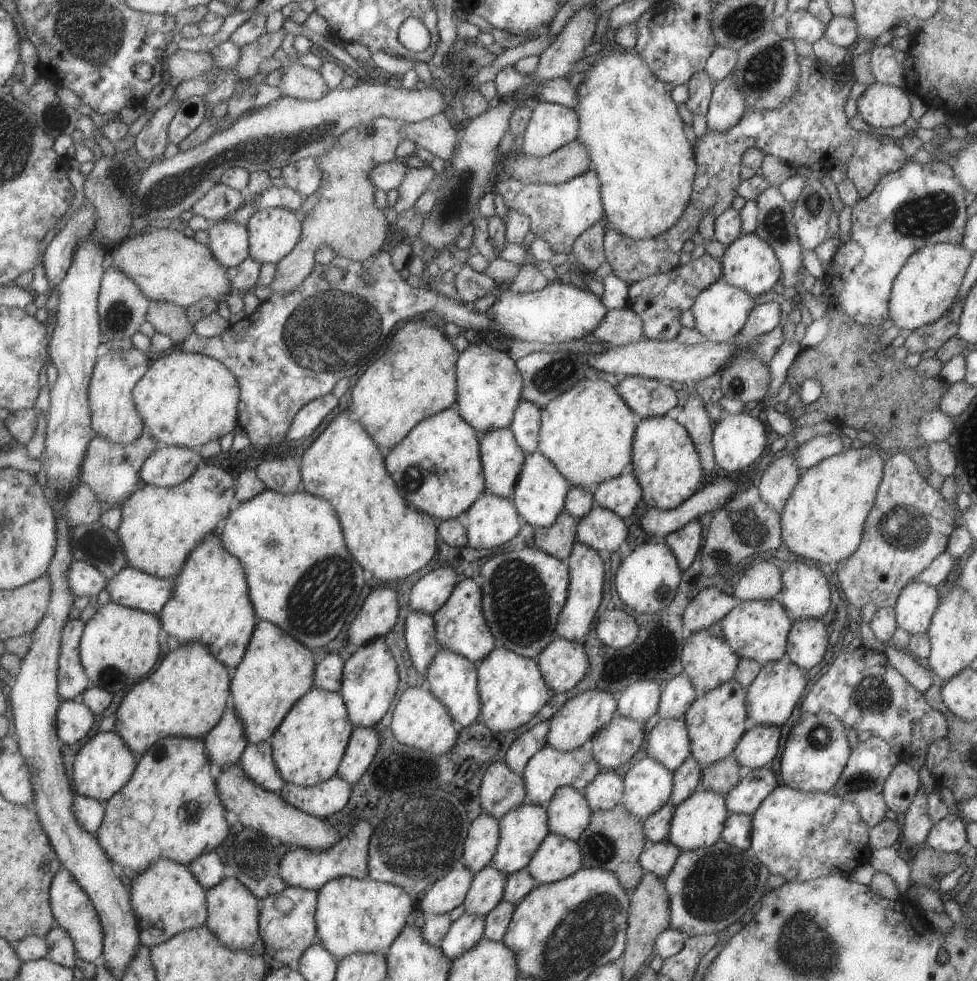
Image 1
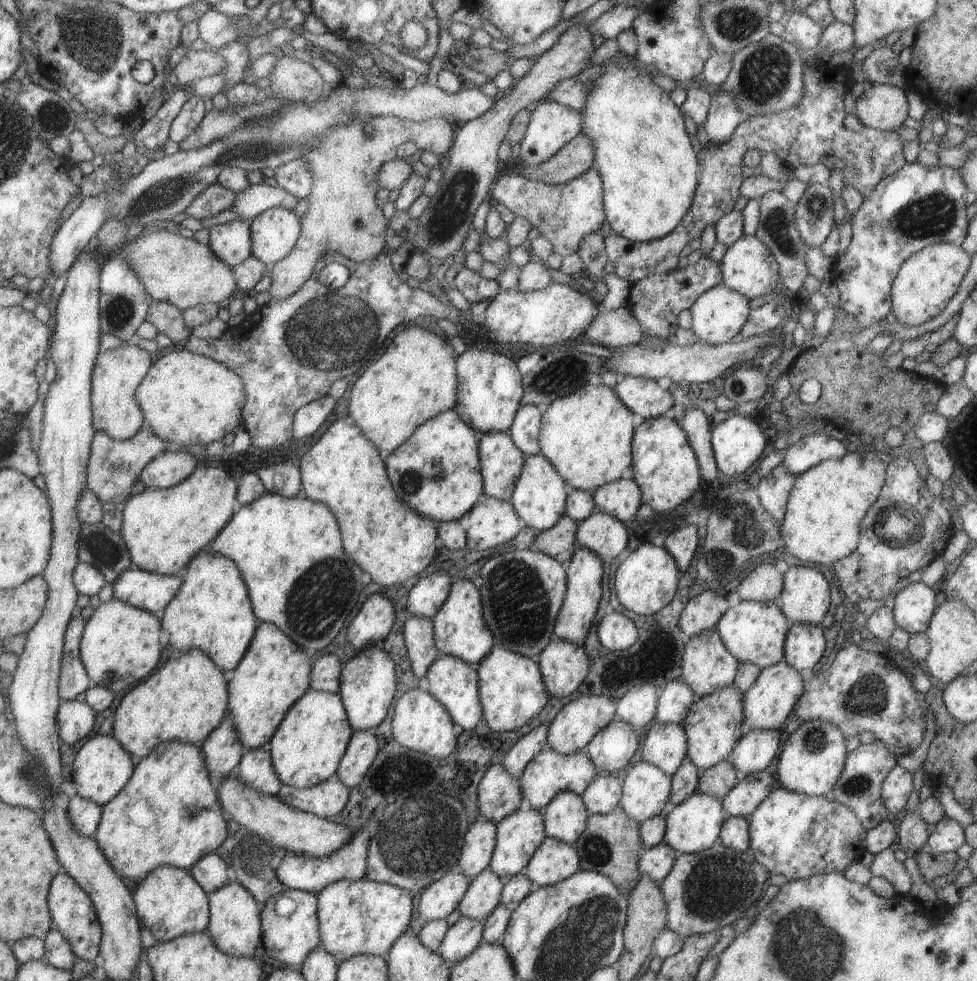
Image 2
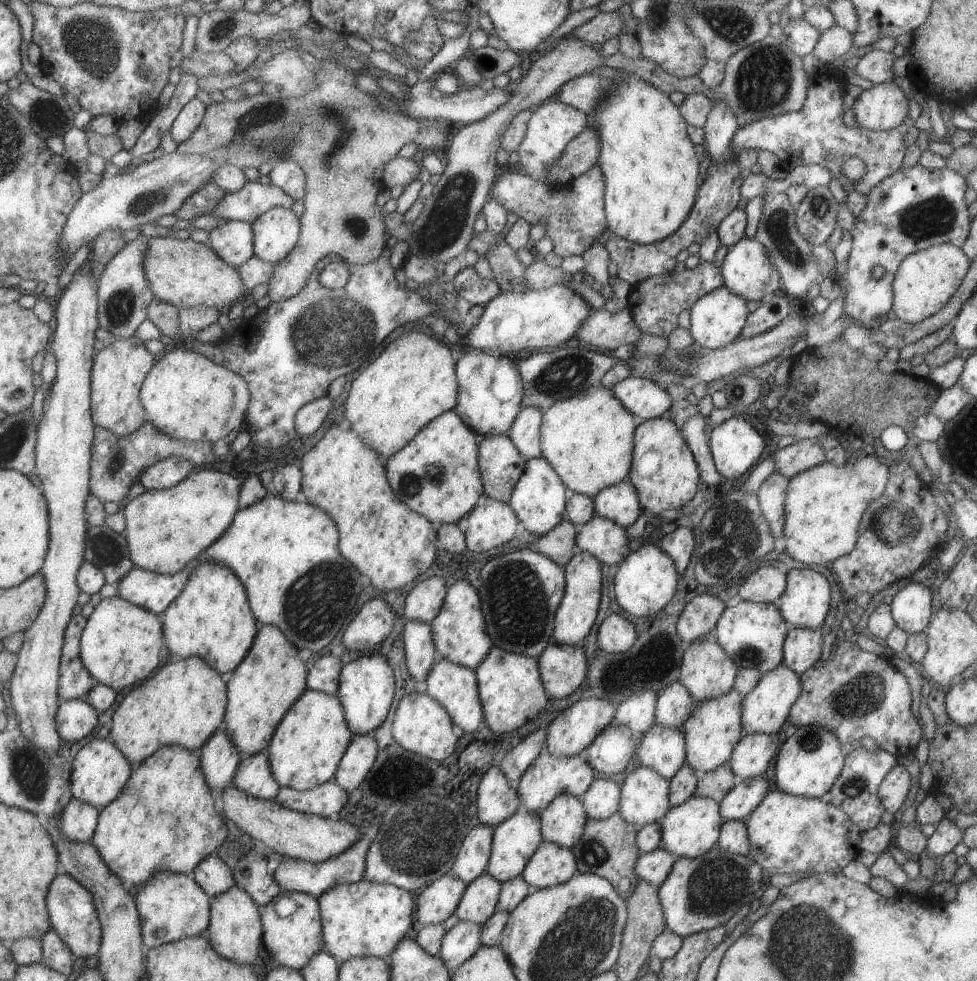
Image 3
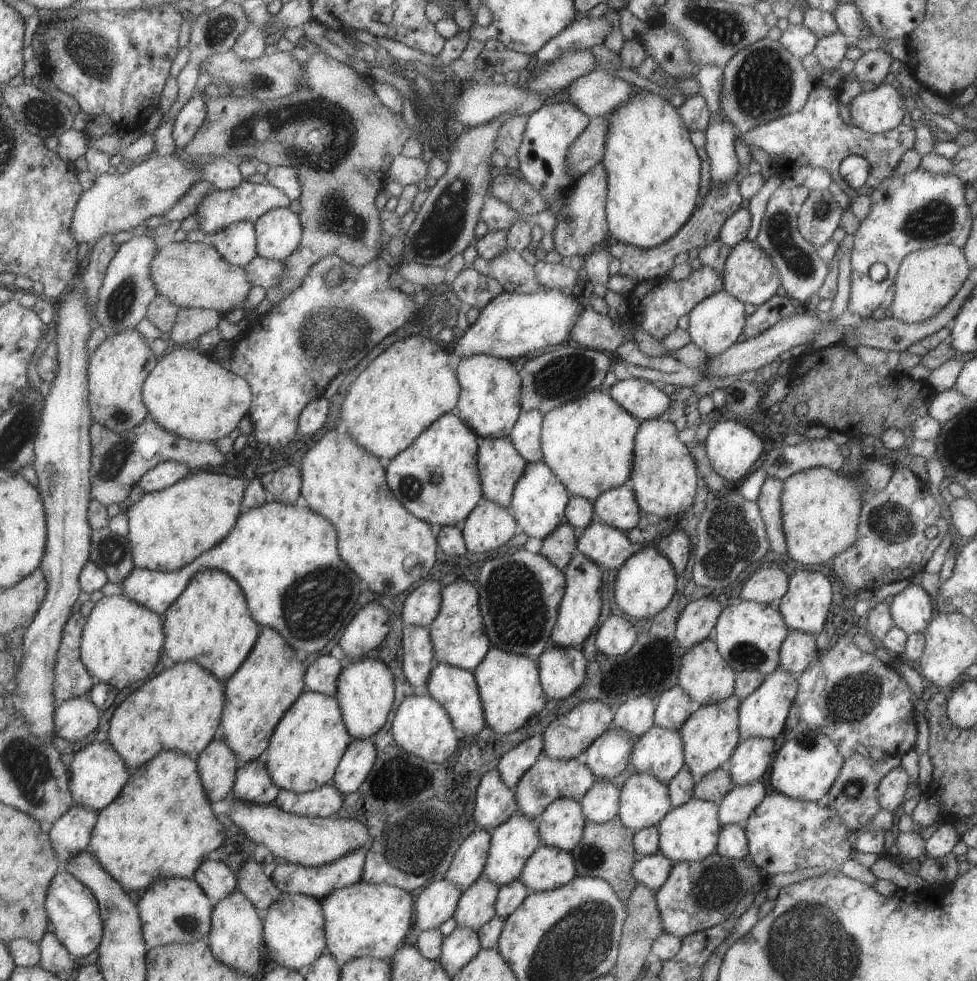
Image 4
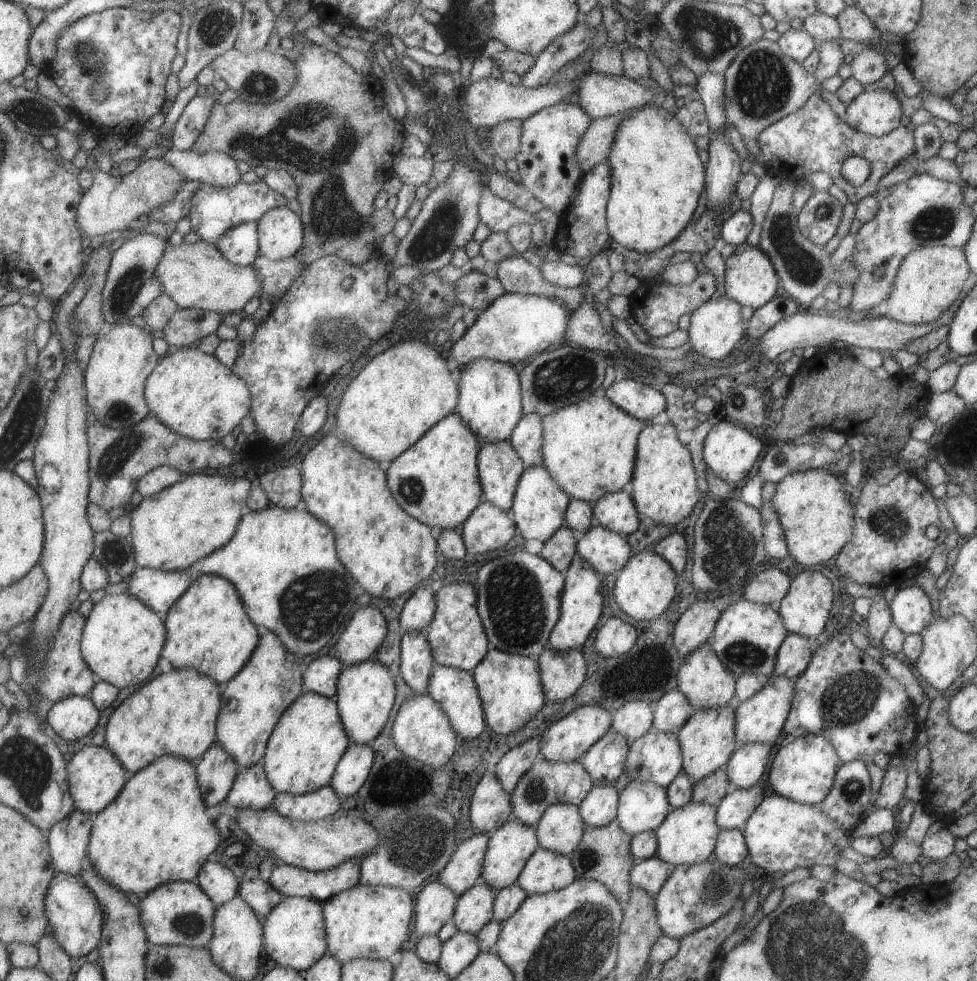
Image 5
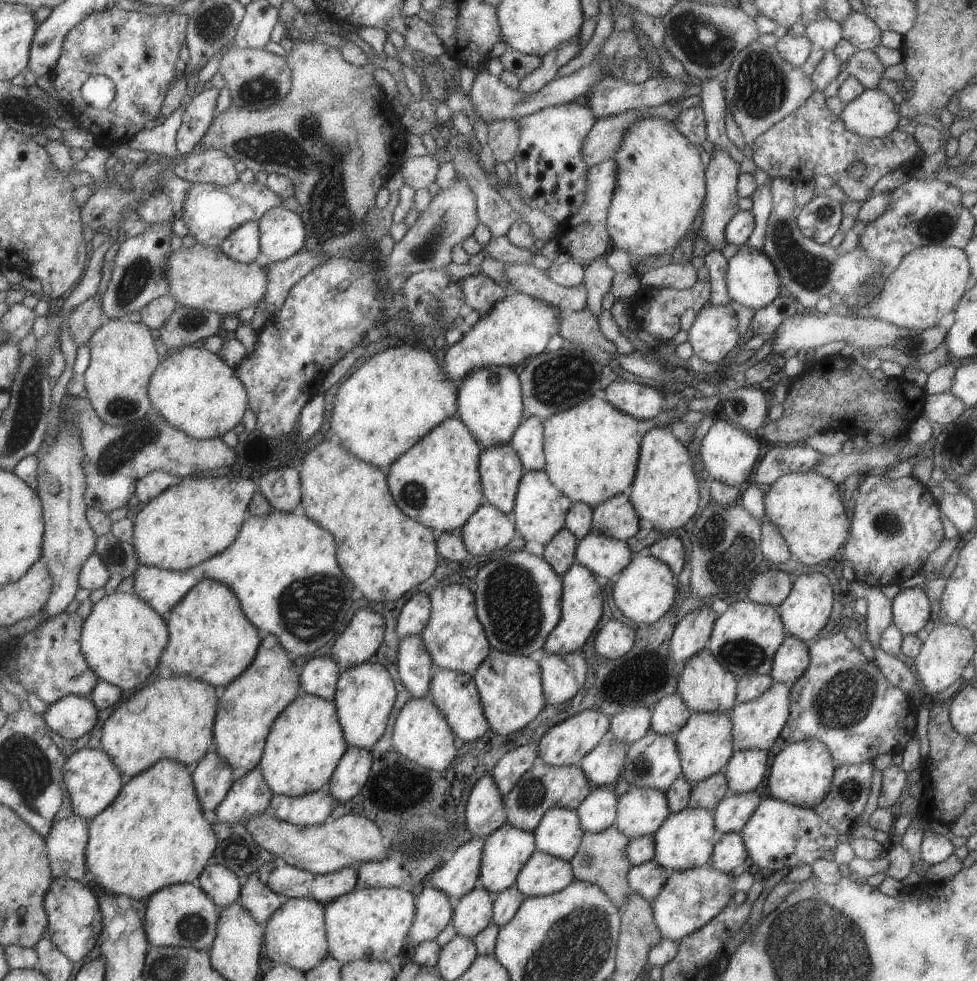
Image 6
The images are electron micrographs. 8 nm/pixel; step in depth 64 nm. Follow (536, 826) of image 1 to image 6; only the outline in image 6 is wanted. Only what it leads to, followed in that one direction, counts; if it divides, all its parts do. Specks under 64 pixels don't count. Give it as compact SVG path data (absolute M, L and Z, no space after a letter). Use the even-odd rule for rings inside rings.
M507 822L495 829L485 837L483 852L481 852L481 868L479 869L479 880L482 887L492 896L509 888L516 881L519 869L529 860L532 852L536 851L533 831L521 830Z

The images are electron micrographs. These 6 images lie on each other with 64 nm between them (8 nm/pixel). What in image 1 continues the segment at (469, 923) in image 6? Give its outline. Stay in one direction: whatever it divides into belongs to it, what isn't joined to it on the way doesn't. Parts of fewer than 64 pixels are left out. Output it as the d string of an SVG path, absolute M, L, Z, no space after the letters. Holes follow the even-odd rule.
M491 864L478 870L471 879L470 887L462 902L465 912L475 916L487 916L502 900L506 875L495 870Z

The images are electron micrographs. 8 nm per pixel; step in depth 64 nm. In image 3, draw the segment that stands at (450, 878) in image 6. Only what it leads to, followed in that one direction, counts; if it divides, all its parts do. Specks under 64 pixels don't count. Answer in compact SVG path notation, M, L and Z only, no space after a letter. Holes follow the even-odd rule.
M477 822L473 830L463 838L463 844L455 856L449 873L465 884L481 875L487 868L491 854L492 836L491 826Z

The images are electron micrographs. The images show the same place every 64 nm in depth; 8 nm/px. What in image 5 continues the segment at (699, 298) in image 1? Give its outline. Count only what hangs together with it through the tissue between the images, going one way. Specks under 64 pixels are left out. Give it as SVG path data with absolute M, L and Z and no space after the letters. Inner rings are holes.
M715 295L693 310L688 327L690 348L693 348L699 356L709 360L719 360L727 356L727 353L733 350L735 343L745 338L741 306L726 295Z

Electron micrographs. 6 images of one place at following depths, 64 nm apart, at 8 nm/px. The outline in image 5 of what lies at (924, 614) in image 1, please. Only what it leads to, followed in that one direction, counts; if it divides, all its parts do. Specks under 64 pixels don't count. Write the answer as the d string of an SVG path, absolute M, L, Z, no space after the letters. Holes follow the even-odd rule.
M913 582L897 589L889 606L892 622L905 635L921 632L936 616L927 594Z

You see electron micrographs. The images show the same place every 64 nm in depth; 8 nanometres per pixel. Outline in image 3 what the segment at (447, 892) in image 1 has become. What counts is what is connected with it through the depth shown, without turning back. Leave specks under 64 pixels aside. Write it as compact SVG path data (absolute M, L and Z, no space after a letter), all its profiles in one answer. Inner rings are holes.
M449 872L428 884L416 897L419 924L427 926L427 924L442 923L454 914L465 887L465 883Z

